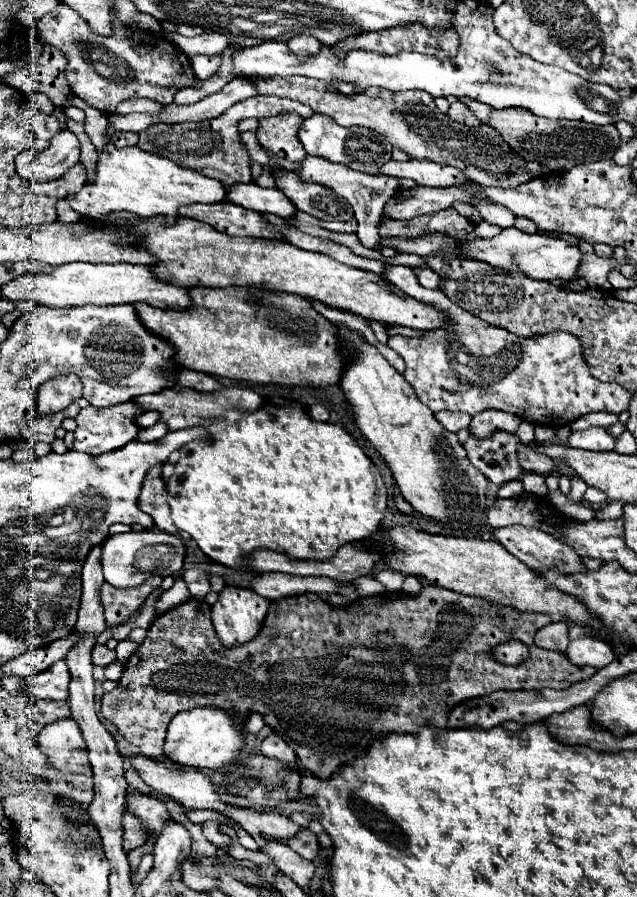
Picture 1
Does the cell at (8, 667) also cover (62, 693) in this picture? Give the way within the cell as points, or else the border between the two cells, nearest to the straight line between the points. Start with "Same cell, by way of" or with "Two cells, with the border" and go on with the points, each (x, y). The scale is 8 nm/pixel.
Two cells, with the border (25, 680), (28, 677), (36, 676), (48, 670), (55, 662), (65, 659)

